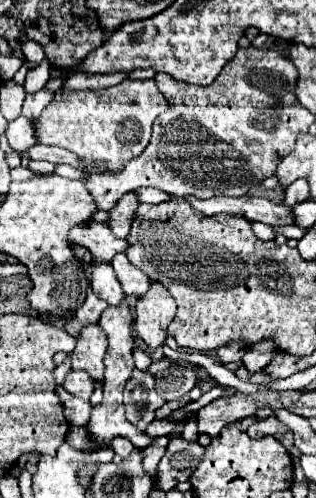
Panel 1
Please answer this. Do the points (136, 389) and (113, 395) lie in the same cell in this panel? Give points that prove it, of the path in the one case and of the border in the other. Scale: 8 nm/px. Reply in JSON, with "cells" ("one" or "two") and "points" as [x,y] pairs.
{"cells":"two","points":[[136,367],[133,370],[131,381],[125,386],[123,392],[127,420],[132,425],[135,425],[136,430]]}

